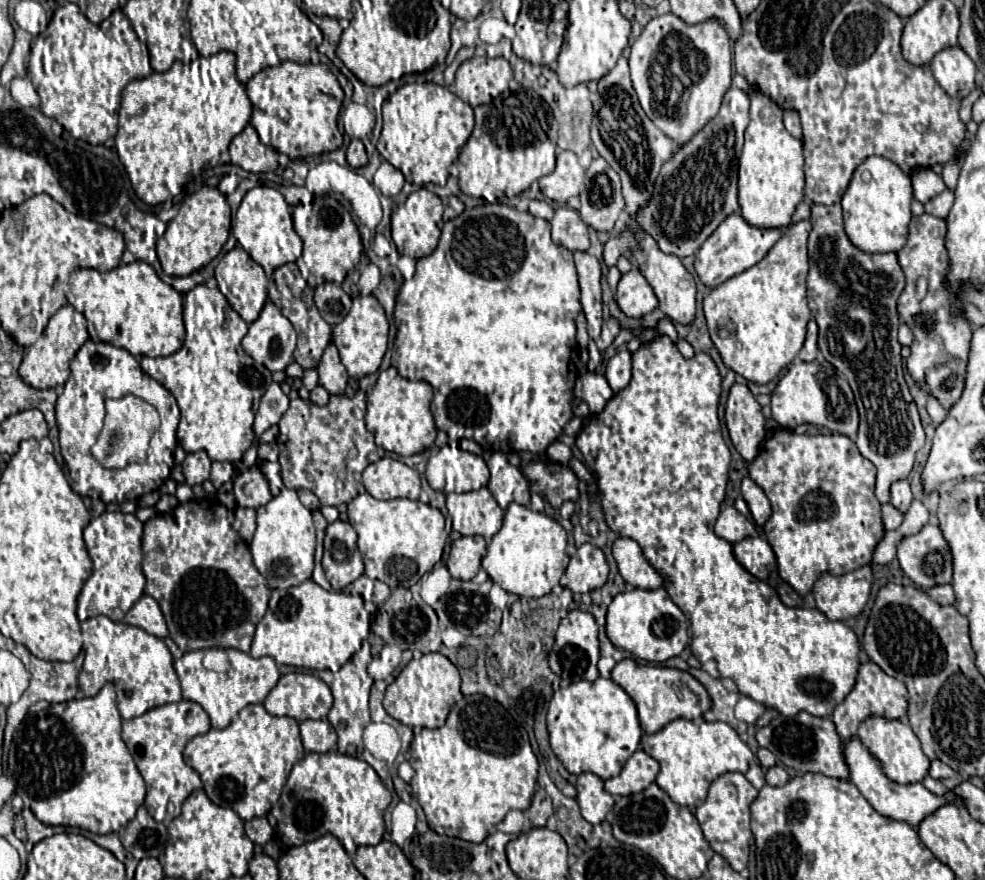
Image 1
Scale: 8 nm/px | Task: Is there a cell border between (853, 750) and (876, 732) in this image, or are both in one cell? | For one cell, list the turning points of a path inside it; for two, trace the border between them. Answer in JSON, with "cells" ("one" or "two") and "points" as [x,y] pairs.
{"cells":"two","points":[[857,737],[864,745],[864,748],[868,750],[870,756],[877,760],[884,774],[892,782],[903,785],[915,784],[916,782],[923,783]]}

